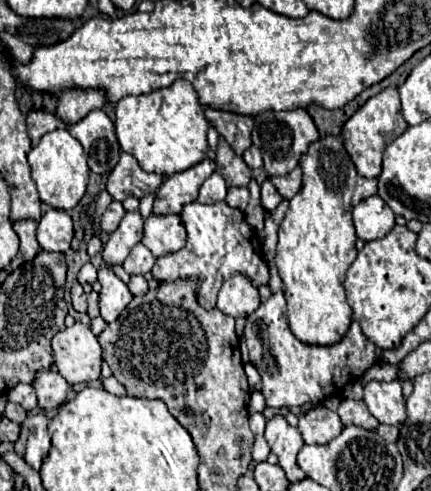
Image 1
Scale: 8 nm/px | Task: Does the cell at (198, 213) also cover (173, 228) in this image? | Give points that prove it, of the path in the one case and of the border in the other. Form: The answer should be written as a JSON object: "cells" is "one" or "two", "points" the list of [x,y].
{"cells":"two","points":[[157,259],[171,253],[178,252],[178,250],[181,250],[185,246],[187,240],[187,232],[183,220],[182,218],[180,218],[180,215]]}

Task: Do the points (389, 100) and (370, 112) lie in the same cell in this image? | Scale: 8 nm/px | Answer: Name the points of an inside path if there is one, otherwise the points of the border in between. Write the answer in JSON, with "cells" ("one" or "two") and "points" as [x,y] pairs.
{"cells":"one","points":[[372,105]]}

